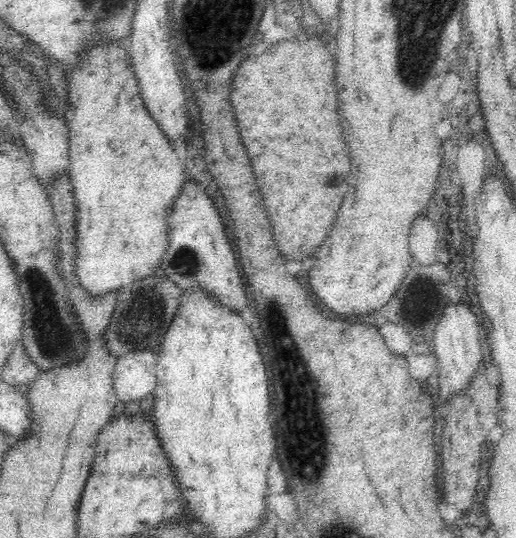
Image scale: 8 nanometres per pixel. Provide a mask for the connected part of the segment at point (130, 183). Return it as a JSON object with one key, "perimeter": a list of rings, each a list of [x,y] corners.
{"perimeter":[[[101,41],[91,43],[88,51],[82,56],[83,62],[81,62],[81,66],[76,66],[75,70],[68,74],[69,106],[66,106],[65,111],[65,121],[69,133],[70,161],[68,175],[70,176],[71,185],[73,185],[73,199],[75,199],[75,207],[77,207],[75,220],[73,220],[73,235],[75,235],[75,240],[73,240],[73,251],[75,251],[75,256],[73,256],[73,275],[77,277],[78,284],[95,300],[99,300],[103,296],[109,296],[109,294],[118,294],[125,288],[131,288],[131,284],[155,275],[156,270],[161,267],[164,252],[169,244],[168,218],[172,213],[176,198],[179,196],[187,179],[187,173],[183,172],[173,145],[169,143],[165,133],[161,131],[157,122],[153,120],[153,117],[145,109],[143,99],[139,95],[137,77],[134,75],[134,70],[127,67],[128,53],[128,48],[119,47],[115,43],[101,43]]]}

